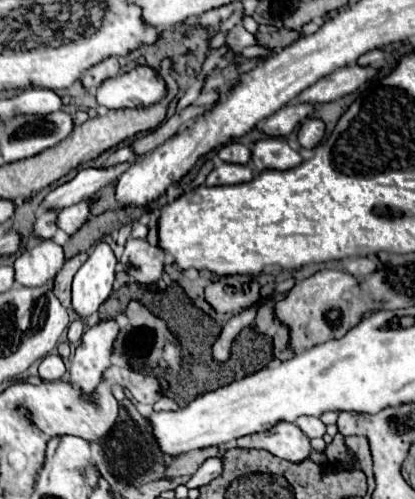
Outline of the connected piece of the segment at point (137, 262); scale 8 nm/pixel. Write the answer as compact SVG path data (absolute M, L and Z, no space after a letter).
M127 239L121 259L127 259L125 273L131 283L157 283L163 273L163 253L145 239Z

